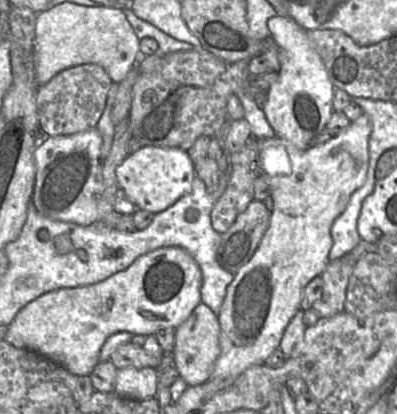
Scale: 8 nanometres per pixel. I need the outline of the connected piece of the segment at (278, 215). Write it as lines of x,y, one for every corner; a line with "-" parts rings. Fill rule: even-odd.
363,112
357,119
352,121
349,127
342,133
331,138
326,143
312,145
305,150
298,149
290,141
279,136
268,139
257,138
259,176
263,177
263,179
265,179
269,184
271,189
271,198
273,200
273,207
270,210
270,223
253,257
234,275
232,282
227,287
226,296
221,307
221,312
218,316
220,323
219,344
221,352
217,361
215,362
210,379
237,379
250,366
255,364
264,364
265,360
279,348
286,327
288,326
291,319
300,310
300,303
304,288
314,277
321,275
323,270
330,262
329,252
333,244
333,238
331,235
331,227
333,222
345,210
353,192
361,187
365,182
369,165
369,137
371,132
371,118
366,112

